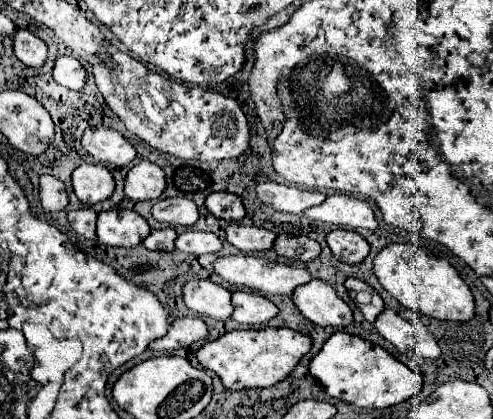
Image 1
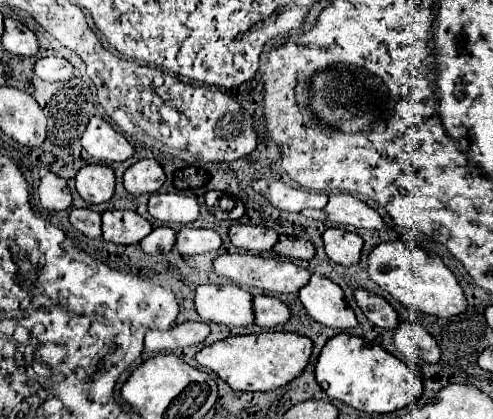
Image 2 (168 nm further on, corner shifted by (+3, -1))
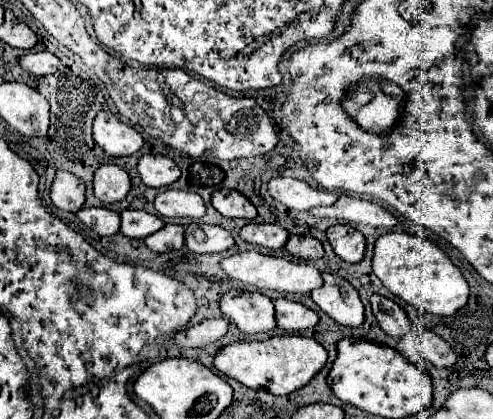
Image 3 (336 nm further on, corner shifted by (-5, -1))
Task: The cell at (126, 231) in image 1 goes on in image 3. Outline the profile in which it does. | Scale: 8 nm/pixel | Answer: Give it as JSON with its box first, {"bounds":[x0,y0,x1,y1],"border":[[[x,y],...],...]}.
{"bounds":[120,211,164,239],"border":[[[122,211],[120,213],[120,233],[132,239],[144,239],[158,229],[162,229],[164,223],[146,211]]]}

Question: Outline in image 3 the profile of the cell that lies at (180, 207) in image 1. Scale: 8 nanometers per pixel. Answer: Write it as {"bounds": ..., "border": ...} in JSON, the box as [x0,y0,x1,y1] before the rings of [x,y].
{"bounds":[154,189,206,219],"border":[[[168,189],[156,195],[154,201],[156,211],[162,217],[190,217],[190,219],[200,219],[206,213],[204,201],[198,193],[190,191],[178,191],[178,189]]]}

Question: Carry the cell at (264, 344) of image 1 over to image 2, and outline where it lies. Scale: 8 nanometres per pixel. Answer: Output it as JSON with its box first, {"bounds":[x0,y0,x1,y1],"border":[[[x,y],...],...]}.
{"bounds":[196,331,312,391],"border":[[[268,331],[260,335],[240,335],[222,339],[214,345],[204,347],[196,355],[196,361],[202,367],[214,371],[236,391],[274,391],[296,379],[308,365],[310,355],[312,341],[308,337],[286,331]]]}

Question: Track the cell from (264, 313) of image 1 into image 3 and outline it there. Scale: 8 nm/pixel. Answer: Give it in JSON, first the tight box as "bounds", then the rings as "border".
{"bounds":[274,299,318,331],"border":[[[276,299],[274,309],[276,309],[276,327],[284,331],[310,329],[318,323],[318,315],[312,309],[304,307],[302,303],[294,303],[290,299]]]}

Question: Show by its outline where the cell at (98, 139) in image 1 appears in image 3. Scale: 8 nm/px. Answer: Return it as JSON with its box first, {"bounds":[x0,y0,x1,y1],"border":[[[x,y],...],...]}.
{"bounds":[94,111,144,157],"border":[[[100,111],[94,119],[94,141],[110,157],[134,155],[144,145],[142,135],[134,127],[118,121],[112,113],[106,111]]]}

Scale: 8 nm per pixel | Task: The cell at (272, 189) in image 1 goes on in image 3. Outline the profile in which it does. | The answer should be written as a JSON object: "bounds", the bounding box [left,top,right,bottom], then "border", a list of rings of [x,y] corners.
{"bounds":[268,177,338,211],"border":[[[290,177],[272,179],[268,183],[268,193],[292,211],[308,211],[318,205],[332,205],[338,199],[338,193],[312,189],[308,183]]]}

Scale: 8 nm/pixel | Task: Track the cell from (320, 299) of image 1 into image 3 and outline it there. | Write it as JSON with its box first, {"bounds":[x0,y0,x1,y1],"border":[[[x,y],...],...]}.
{"bounds":[312,273,364,327],"border":[[[322,273],[324,285],[314,289],[312,301],[336,323],[346,327],[360,327],[364,323],[364,307],[358,291],[342,277]]]}

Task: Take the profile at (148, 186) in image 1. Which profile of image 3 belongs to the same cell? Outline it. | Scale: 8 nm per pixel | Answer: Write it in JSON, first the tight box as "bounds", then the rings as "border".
{"bounds":[138,155,180,187],"border":[[[142,155],[138,173],[146,187],[168,187],[180,177],[178,165],[164,155]]]}

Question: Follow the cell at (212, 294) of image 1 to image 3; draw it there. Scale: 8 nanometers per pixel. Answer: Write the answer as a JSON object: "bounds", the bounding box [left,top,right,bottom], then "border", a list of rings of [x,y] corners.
{"bounds":[220,289,276,335],"border":[[[230,289],[220,299],[220,311],[228,317],[242,333],[256,335],[276,327],[272,301],[258,291]]]}

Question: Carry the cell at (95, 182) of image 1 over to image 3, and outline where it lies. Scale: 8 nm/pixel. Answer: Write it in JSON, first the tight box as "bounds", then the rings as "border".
{"bounds":[94,165,130,203],"border":[[[102,165],[94,173],[94,195],[104,203],[122,201],[130,191],[130,177],[116,165]]]}

